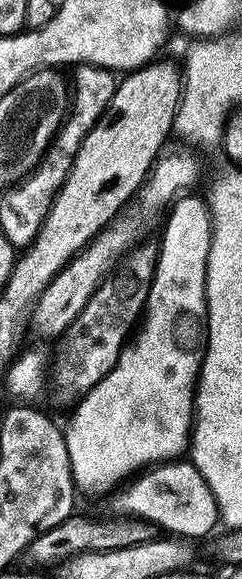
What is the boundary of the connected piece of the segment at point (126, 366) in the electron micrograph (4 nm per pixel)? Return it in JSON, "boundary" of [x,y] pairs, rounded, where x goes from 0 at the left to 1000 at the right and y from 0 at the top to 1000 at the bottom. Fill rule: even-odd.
{"boundary":[[[748,339],[711,351],[690,364],[678,387],[678,408],[653,421],[645,440],[645,468],[628,478],[628,489],[612,492],[612,525],[587,544],[587,561],[558,572],[554,582],[517,596],[512,606],[488,615],[471,636],[417,660],[388,663],[388,670],[364,680],[343,682],[310,696],[314,717],[298,731],[264,743],[273,774],[289,781],[289,801],[298,820],[314,831],[318,848],[347,853],[459,855],[500,836],[525,834],[550,822],[669,798],[707,798],[740,793],[744,784],[781,775],[793,753],[793,725],[810,698],[810,658],[826,655],[826,630],[843,620],[843,599],[851,596],[851,565],[860,561],[860,513],[851,511],[851,491],[860,489],[860,444],[868,442],[868,421],[876,420],[876,370],[860,364],[860,351],[839,340]]]}

